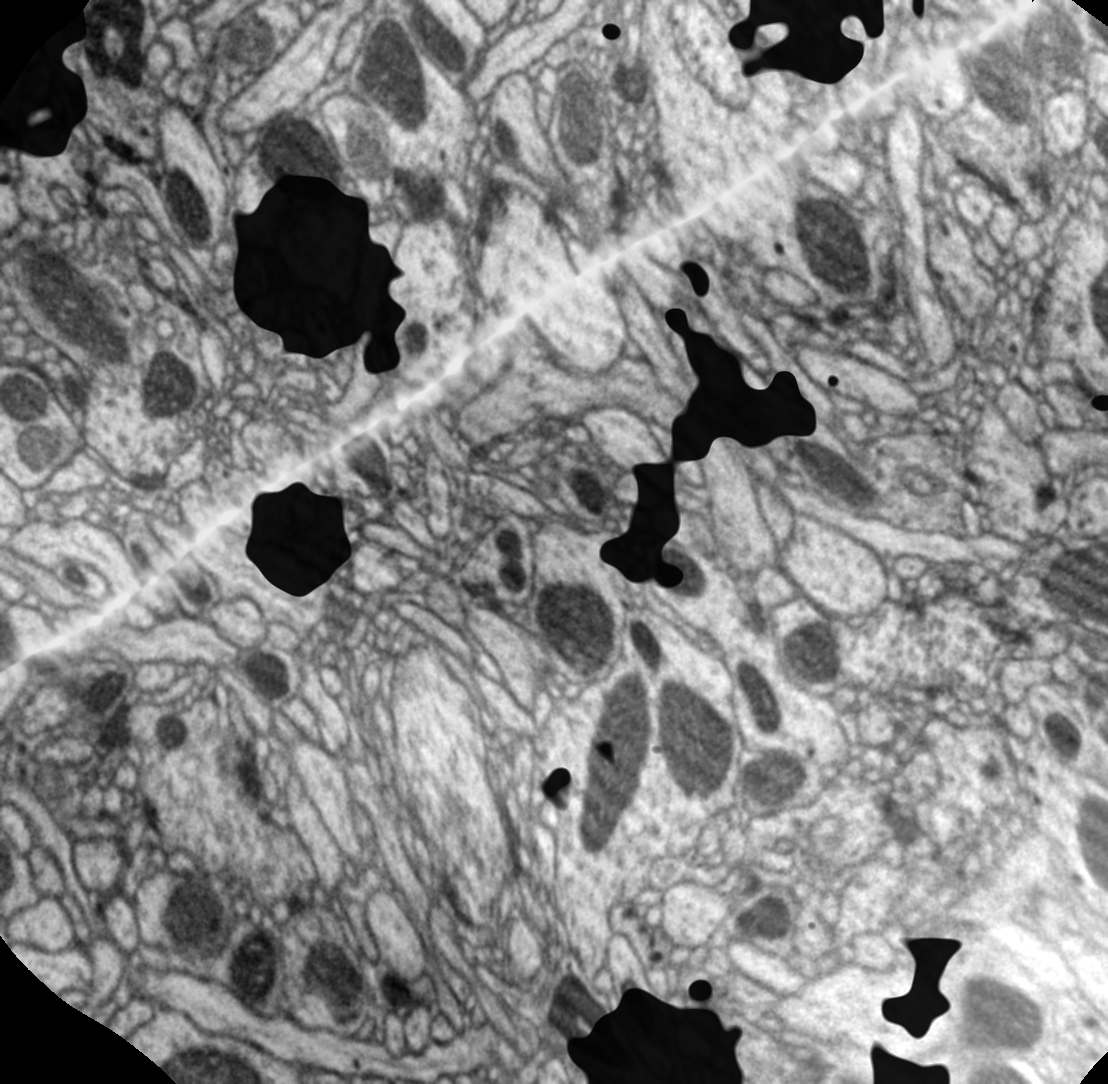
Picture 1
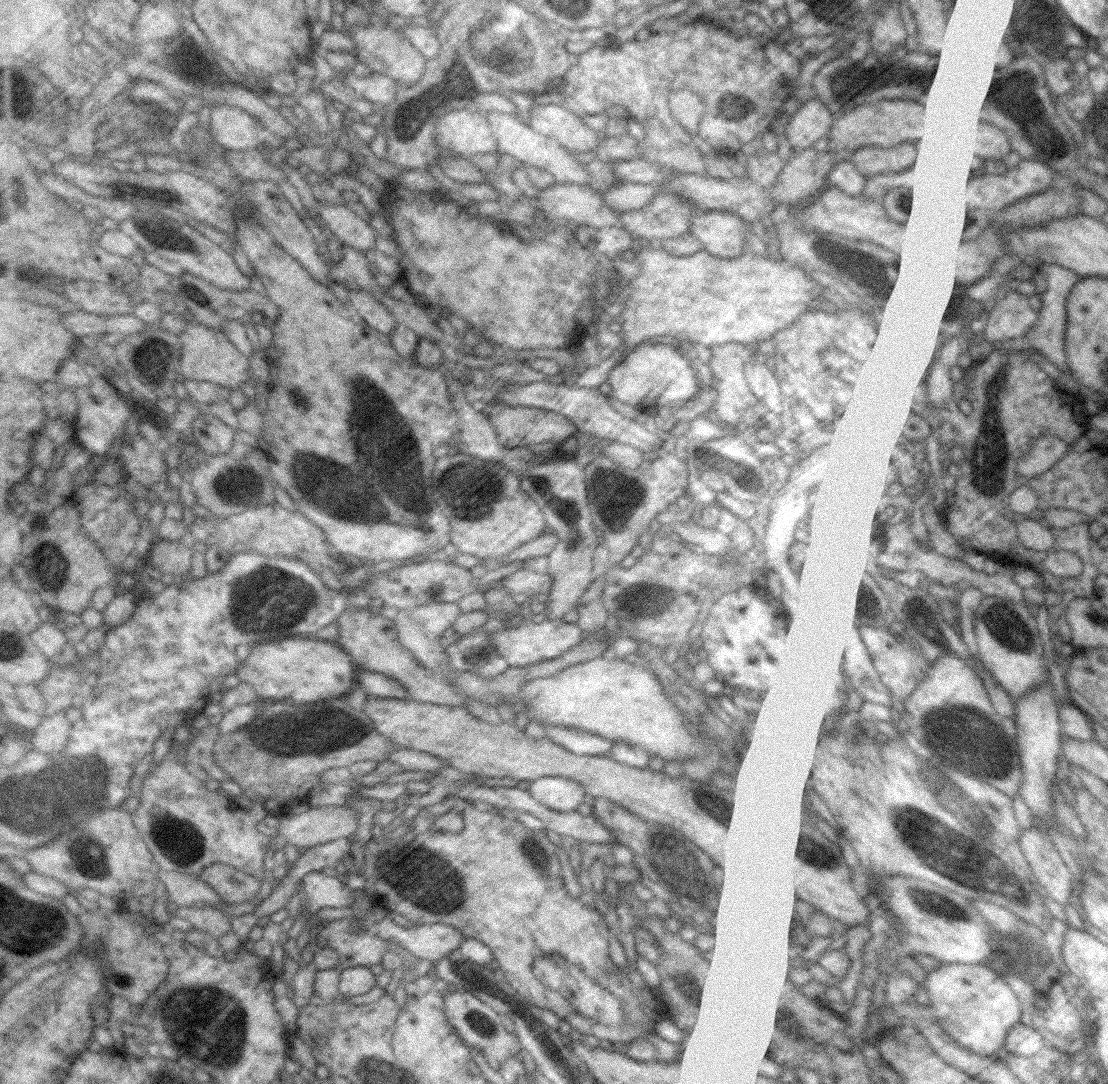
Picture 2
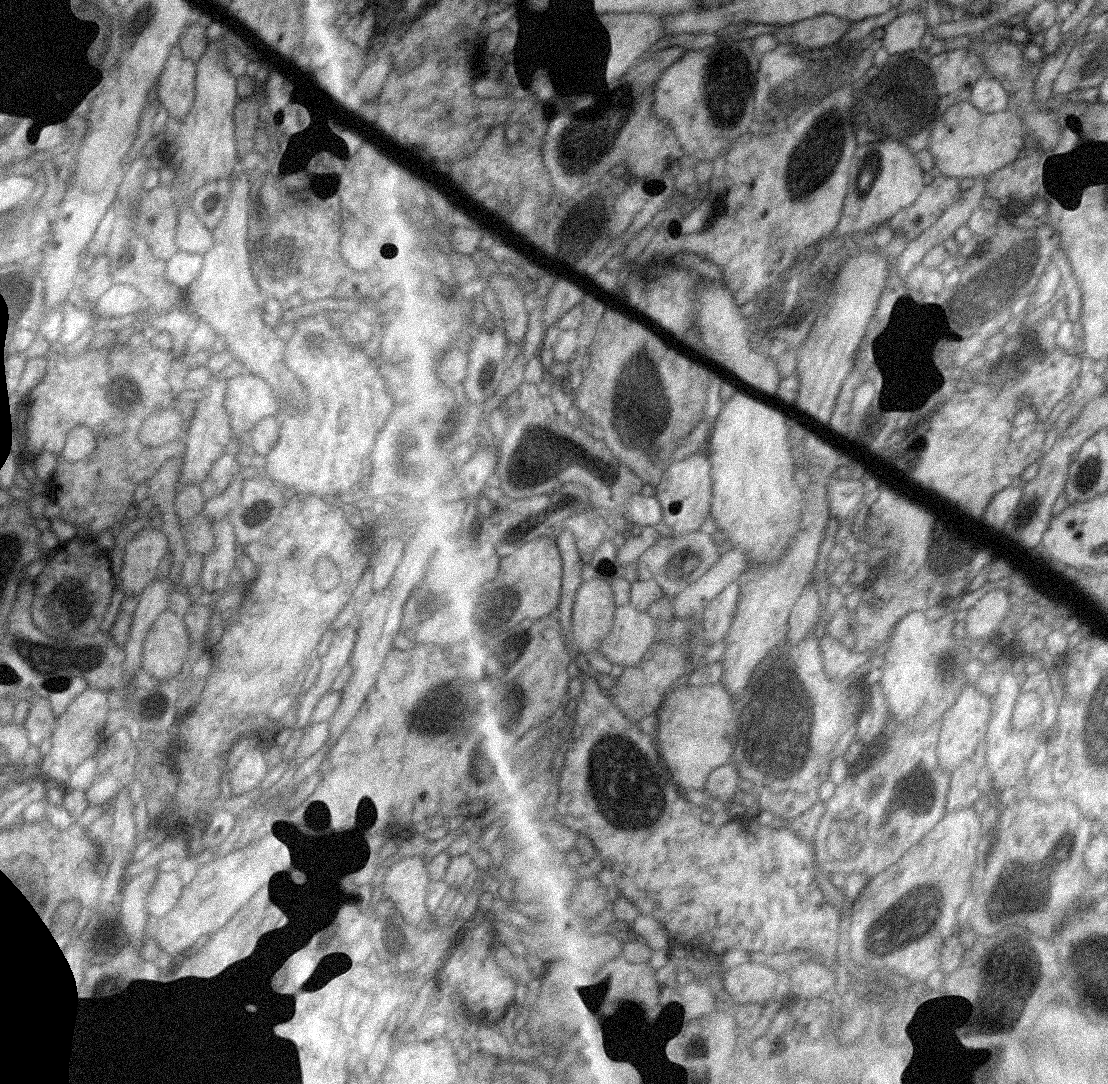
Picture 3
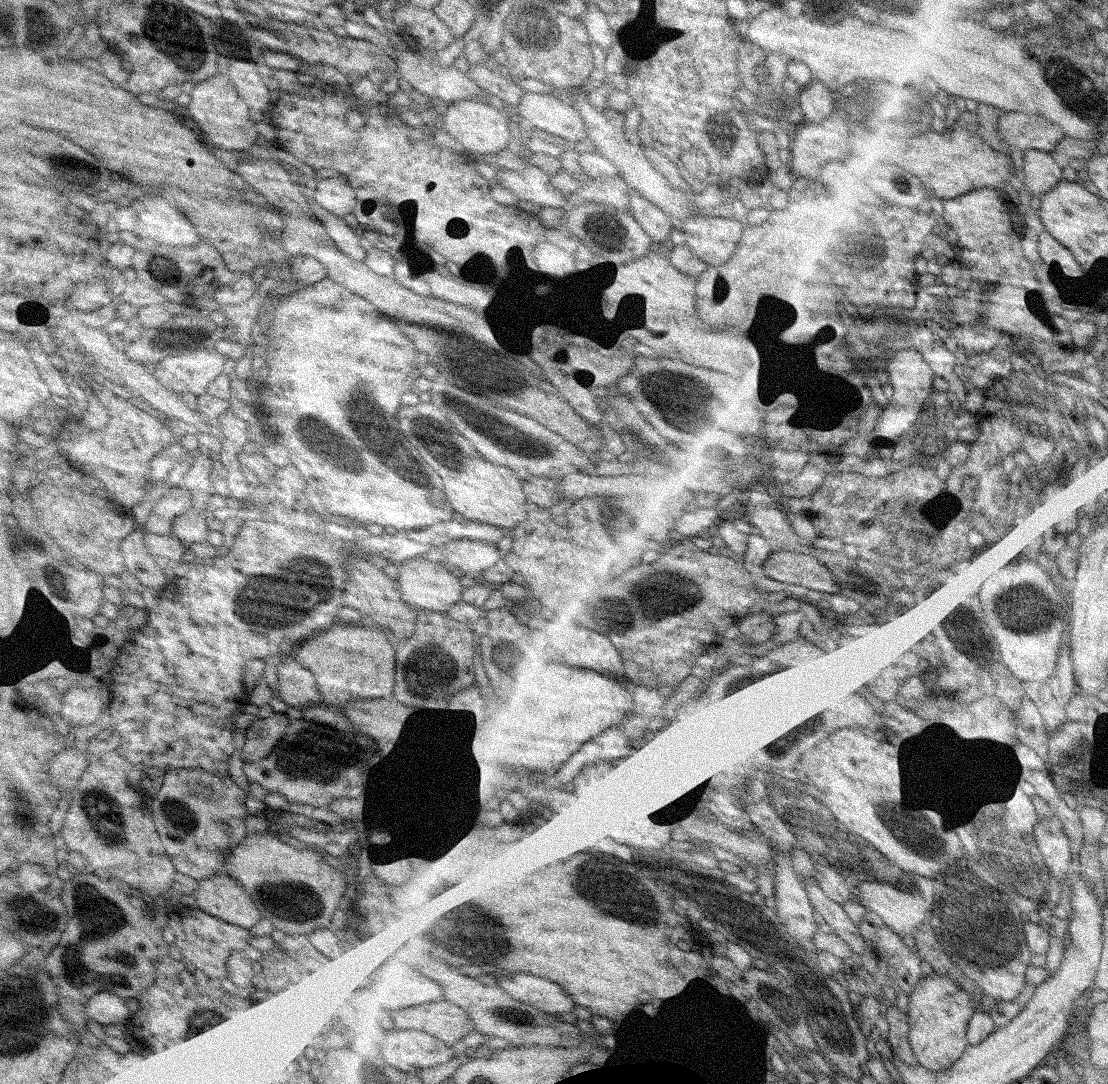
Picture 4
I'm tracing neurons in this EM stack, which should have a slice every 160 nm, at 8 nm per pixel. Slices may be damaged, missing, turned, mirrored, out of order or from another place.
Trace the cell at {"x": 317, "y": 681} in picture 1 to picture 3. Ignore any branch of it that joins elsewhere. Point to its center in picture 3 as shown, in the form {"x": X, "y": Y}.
{"x": 218, "y": 564}

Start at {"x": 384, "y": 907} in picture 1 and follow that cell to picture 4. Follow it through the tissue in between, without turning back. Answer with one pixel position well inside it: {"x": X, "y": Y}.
{"x": 479, "y": 128}

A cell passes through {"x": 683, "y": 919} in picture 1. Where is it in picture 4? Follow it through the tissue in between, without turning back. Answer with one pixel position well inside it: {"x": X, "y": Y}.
{"x": 197, "y": 370}

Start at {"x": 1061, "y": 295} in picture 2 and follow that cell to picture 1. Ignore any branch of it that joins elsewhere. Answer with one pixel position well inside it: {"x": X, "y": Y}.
{"x": 82, "y": 470}

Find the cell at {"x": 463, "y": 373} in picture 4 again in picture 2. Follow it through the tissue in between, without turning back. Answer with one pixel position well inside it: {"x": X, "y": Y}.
{"x": 525, "y": 427}

